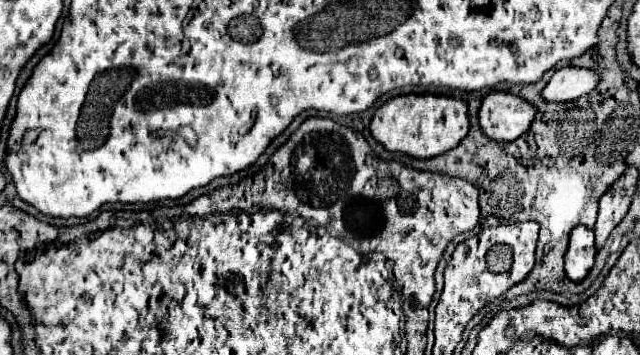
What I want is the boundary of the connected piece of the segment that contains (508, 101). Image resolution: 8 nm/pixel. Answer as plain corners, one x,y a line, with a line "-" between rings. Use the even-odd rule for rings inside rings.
495,91
489,93
479,111
479,123
489,139
503,143
519,139
533,123
537,109
519,95

